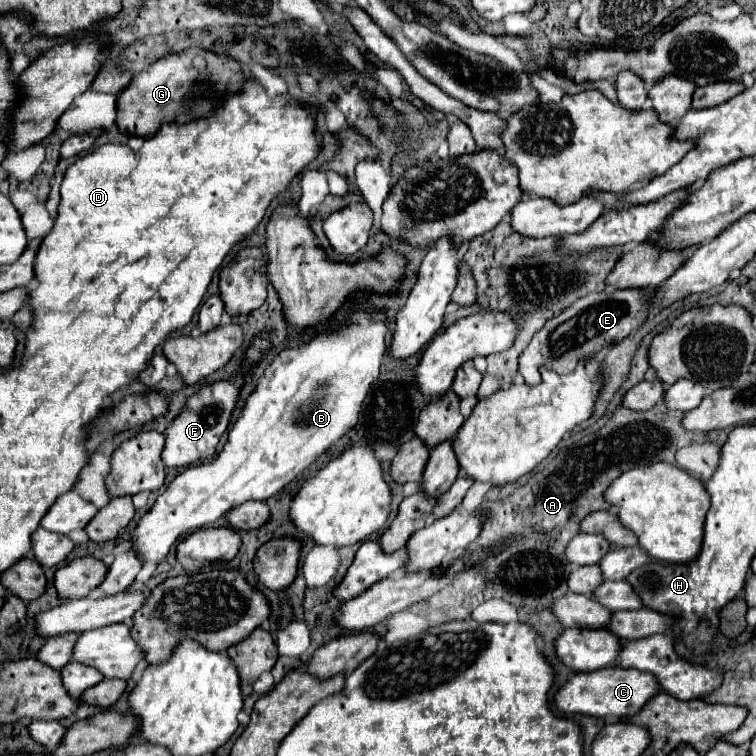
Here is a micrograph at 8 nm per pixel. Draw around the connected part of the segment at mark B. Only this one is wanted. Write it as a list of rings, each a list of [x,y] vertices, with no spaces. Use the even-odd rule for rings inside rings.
[[[353,313],[347,327],[339,327],[337,333],[321,333],[309,343],[283,349],[265,369],[255,391],[245,401],[221,453],[213,461],[187,467],[169,483],[169,487],[157,497],[155,505],[131,531],[131,551],[135,551],[143,563],[159,565],[169,553],[171,545],[183,533],[211,527],[229,509],[245,501],[265,501],[267,497],[281,491],[289,481],[293,481],[303,469],[307,469],[319,455],[327,451],[331,443],[335,443],[357,425],[361,403],[365,401],[371,383],[379,377],[379,365],[385,353],[385,333],[385,315],[369,317],[365,313]]]

